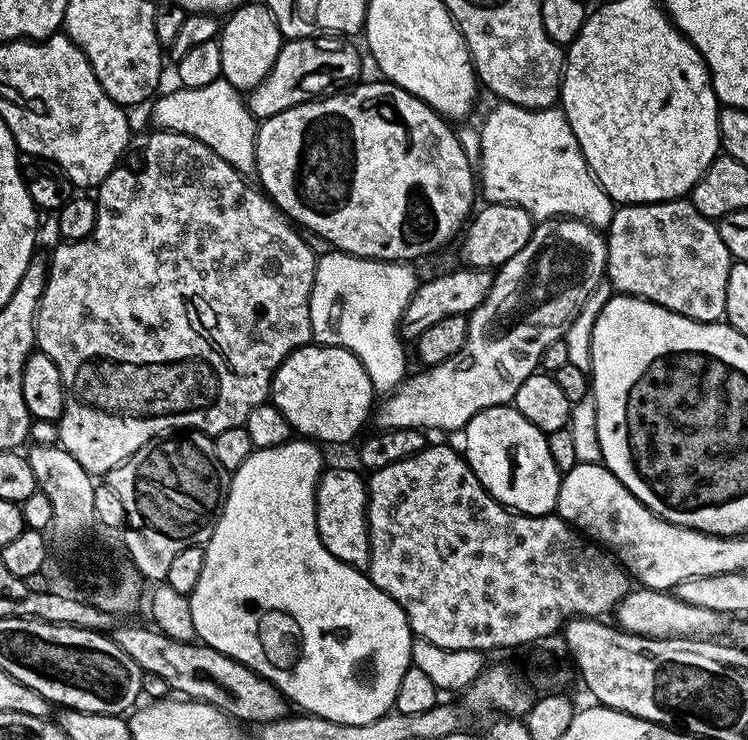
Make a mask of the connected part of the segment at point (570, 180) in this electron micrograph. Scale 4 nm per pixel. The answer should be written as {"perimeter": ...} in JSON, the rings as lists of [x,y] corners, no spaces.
{"perimeter":[[[497,101],[480,126],[478,182],[483,199],[492,204],[522,206],[533,221],[567,218],[607,229],[616,209],[589,170],[581,146],[563,109],[533,109]]]}

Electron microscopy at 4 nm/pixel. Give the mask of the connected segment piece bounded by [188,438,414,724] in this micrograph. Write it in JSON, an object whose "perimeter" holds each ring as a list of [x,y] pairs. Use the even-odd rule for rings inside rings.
{"perimeter":[[[293,438],[288,440],[282,446],[270,446],[269,448],[255,449],[250,458],[246,458],[246,462],[242,462],[242,466],[238,466],[236,472],[231,473],[228,482],[228,497],[224,500],[224,508],[220,512],[218,522],[214,526],[214,534],[208,539],[207,544],[203,545],[204,561],[202,562],[202,575],[198,577],[198,586],[194,586],[194,590],[188,596],[190,602],[190,614],[192,615],[192,630],[198,637],[199,643],[208,645],[216,651],[229,656],[229,658],[241,663],[242,666],[248,667],[250,671],[254,671],[262,679],[266,679],[287,698],[293,705],[295,703],[297,709],[303,710],[309,716],[321,716],[330,722],[338,722],[339,724],[365,724],[366,722],[374,722],[380,716],[389,715],[393,711],[396,695],[398,694],[398,685],[402,683],[402,674],[406,674],[406,670],[412,662],[412,627],[408,625],[406,614],[402,610],[402,606],[398,606],[398,602],[394,602],[394,598],[390,598],[382,590],[378,590],[378,586],[374,586],[374,582],[361,569],[351,568],[349,564],[343,564],[338,558],[334,558],[334,554],[330,554],[330,550],[326,550],[326,546],[322,546],[322,538],[318,538],[318,526],[316,525],[316,487],[320,481],[320,474],[326,467],[324,456],[320,453],[321,445],[307,438]]]}

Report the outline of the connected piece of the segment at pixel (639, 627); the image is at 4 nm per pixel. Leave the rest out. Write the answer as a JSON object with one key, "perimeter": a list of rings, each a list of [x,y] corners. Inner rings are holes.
{"perimeter":[[[643,586],[629,591],[614,609],[614,620],[623,631],[639,636],[657,638],[710,638],[719,635],[726,624],[726,618],[714,610],[702,610],[702,606],[690,606],[668,590],[657,590]]]}

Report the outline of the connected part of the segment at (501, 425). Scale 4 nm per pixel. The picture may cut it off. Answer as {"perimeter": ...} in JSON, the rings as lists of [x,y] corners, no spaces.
{"perimeter":[[[499,404],[493,408],[482,410],[470,418],[470,422],[462,429],[464,448],[462,455],[474,470],[478,482],[487,492],[503,504],[504,507],[520,512],[524,516],[546,516],[556,512],[558,490],[560,489],[560,471],[554,466],[554,458],[550,458],[548,437],[538,426],[534,426],[514,406]]]}

